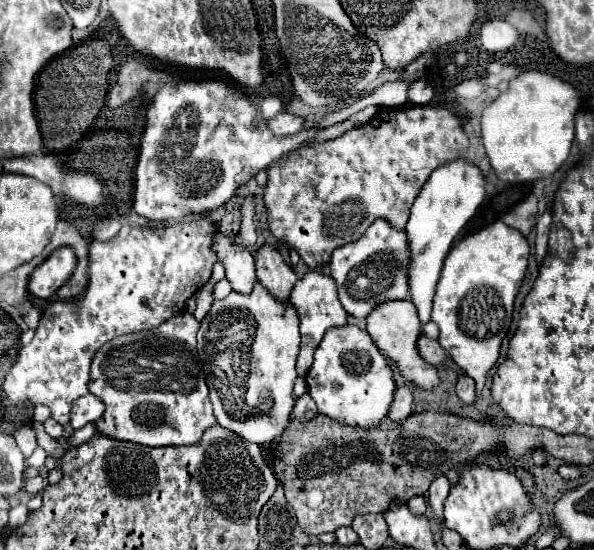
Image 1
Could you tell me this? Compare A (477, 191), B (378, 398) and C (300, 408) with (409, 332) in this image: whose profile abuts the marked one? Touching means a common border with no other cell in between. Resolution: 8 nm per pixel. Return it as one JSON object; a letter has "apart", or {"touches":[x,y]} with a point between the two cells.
{"A":{"touches":[417,310]},"B":{"touches":[375,345]},"C":"apart"}

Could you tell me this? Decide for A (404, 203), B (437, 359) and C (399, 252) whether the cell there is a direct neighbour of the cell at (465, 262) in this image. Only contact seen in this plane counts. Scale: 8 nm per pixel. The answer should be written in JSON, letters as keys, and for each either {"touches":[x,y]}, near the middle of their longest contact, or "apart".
{"A":"apart","B":{"touches":[442,347]},"C":"apart"}

